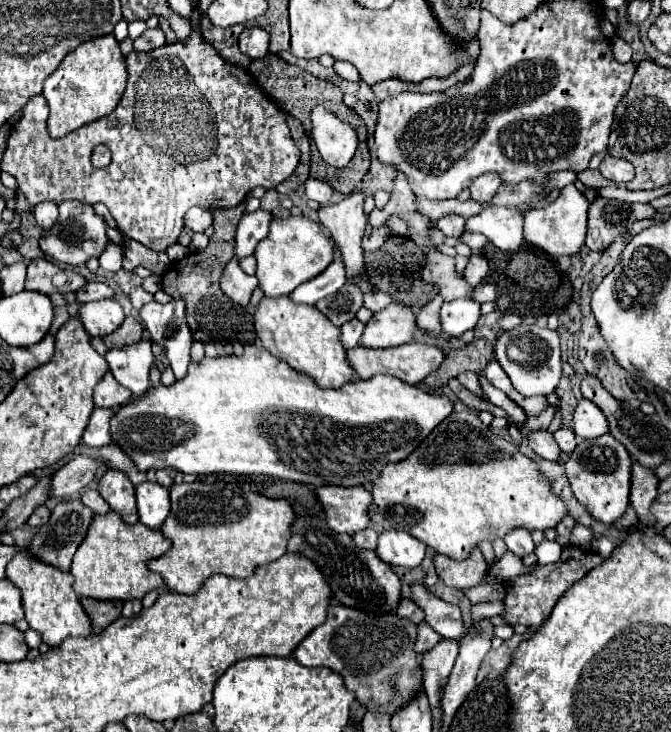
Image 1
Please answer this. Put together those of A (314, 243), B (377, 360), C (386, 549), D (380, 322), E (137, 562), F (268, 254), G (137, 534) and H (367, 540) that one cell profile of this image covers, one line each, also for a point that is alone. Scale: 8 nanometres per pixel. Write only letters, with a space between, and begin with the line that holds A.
A F
B
C
D
E G
H

